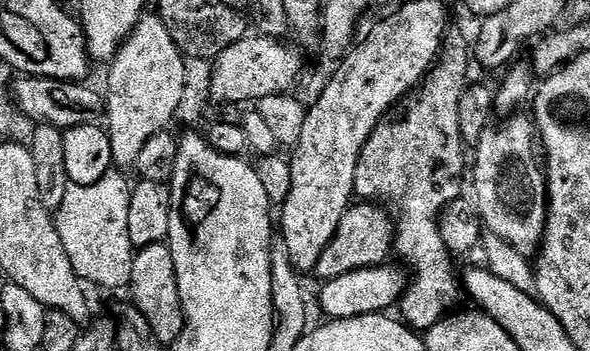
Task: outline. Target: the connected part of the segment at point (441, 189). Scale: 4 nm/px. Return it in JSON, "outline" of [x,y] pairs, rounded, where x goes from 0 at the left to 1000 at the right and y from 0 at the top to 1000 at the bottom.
{"outline":[[[771,68],[759,71],[741,185],[717,225],[714,242],[702,259],[700,276],[688,293],[690,316],[671,348],[656,342],[637,365],[612,422],[612,444],[605,456],[602,564],[622,581],[647,581],[666,613],[669,635],[666,712],[671,726],[676,721],[683,732],[681,755],[693,772],[693,801],[688,806],[681,849],[673,863],[673,883],[683,892],[681,915],[705,946],[722,946],[727,934],[734,934],[734,923],[759,903],[776,875],[771,869],[778,860],[778,838],[781,849],[781,803],[775,781],[771,792],[771,758],[764,749],[769,746],[768,726],[758,715],[754,689],[747,684],[744,610],[763,575],[780,573],[778,538],[783,536],[785,519],[788,530],[788,473],[785,484],[788,407],[775,342],[775,308],[781,299],[781,262],[793,231],[790,228],[792,165],[795,177],[795,120],[785,111],[783,91],[771,77]]]}

